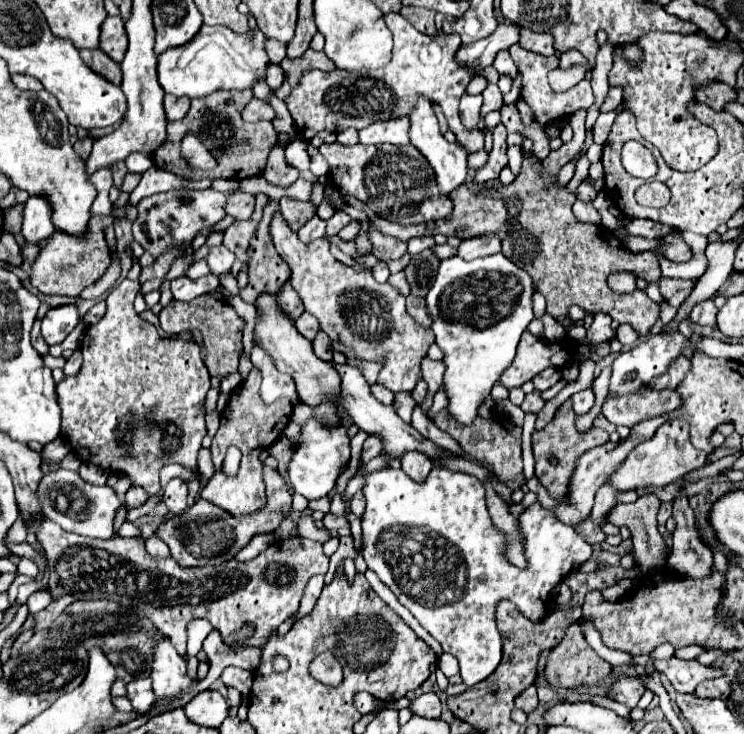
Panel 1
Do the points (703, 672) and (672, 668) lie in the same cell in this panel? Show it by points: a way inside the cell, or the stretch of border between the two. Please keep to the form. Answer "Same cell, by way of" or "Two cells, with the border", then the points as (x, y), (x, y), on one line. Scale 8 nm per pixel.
Same cell, by way of (687, 668)

